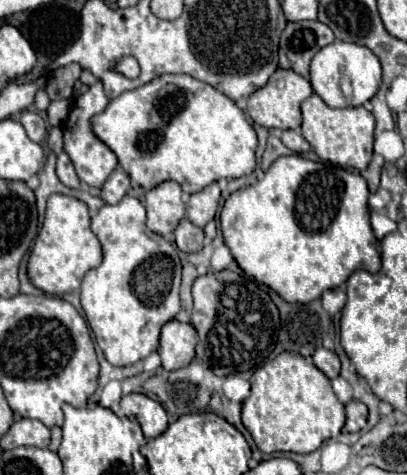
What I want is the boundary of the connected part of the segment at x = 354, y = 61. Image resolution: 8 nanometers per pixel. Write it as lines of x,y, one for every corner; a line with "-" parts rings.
336,40
324,46
310,64
310,82
314,92
330,106
330,108
348,108
362,106
372,100
382,82
382,66
378,56
360,44

